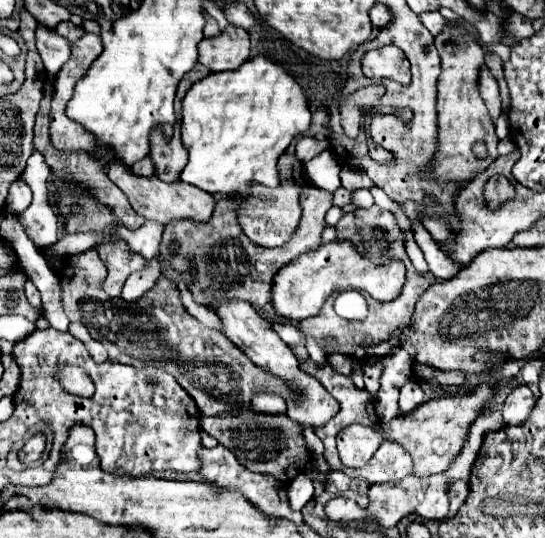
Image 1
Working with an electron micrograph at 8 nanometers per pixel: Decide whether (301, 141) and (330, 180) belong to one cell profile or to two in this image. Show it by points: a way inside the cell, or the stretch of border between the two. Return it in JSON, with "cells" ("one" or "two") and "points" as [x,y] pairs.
{"cells":"two","points":[[303,163],[308,162],[308,160],[311,160],[324,150],[332,149]]}

